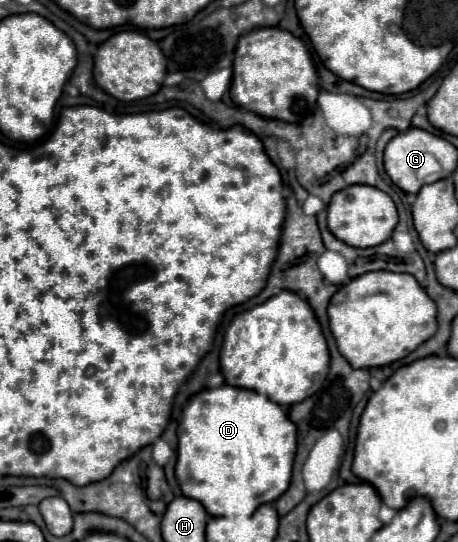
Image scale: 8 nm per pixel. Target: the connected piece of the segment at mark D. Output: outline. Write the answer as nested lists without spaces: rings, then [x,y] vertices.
[[[229,385],[205,389],[183,409],[177,437],[175,475],[183,479],[181,491],[201,501],[213,517],[253,515],[259,505],[273,503],[289,487],[297,427],[281,405],[265,395]]]

